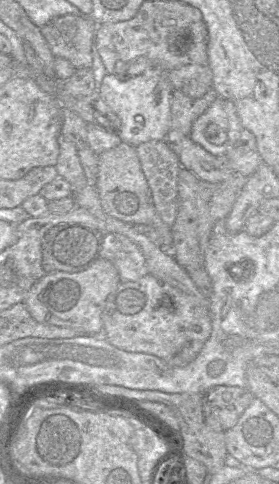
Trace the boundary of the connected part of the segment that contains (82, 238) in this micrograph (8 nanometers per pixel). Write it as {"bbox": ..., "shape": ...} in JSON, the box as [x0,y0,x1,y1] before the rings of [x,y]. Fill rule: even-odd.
{"bbox":[42,224,104,274],"shape":[[[60,224],[48,230],[42,240],[42,267],[46,274],[52,272],[78,273],[89,268],[100,258],[104,234],[81,224]]]}

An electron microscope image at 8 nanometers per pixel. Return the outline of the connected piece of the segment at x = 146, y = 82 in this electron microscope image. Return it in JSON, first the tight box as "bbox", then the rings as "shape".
{"bbox":[98,67,174,147],"shape":[[[150,67],[140,75],[119,80],[107,74],[98,89],[102,99],[119,118],[119,137],[134,147],[151,141],[166,141],[171,130],[171,104],[174,88],[167,74],[158,67]]]}

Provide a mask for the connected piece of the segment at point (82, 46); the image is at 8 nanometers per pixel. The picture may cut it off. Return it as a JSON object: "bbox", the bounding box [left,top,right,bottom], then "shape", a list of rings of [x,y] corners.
{"bbox":[40,14,98,69],"shape":[[[66,14],[53,18],[40,29],[50,46],[52,54],[55,57],[67,59],[76,69],[80,69],[92,67],[92,47],[95,43],[97,28],[98,24],[91,17]]]}

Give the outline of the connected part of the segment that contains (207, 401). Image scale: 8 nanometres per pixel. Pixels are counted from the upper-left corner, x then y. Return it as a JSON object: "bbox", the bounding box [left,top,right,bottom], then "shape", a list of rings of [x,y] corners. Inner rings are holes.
{"bbox":[203,386,255,431],"shape":[[[215,386],[203,395],[203,415],[206,425],[214,431],[232,428],[255,399],[248,388]]]}

